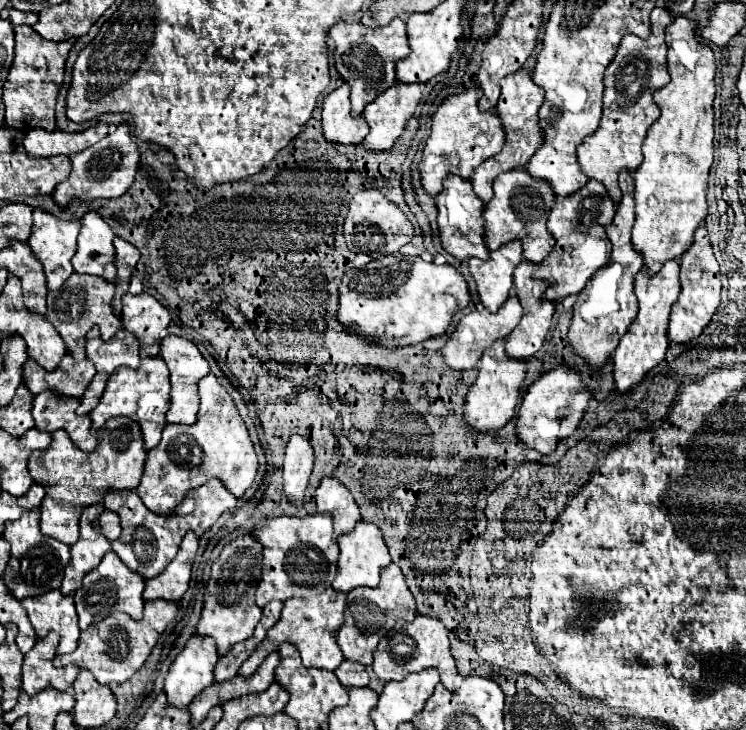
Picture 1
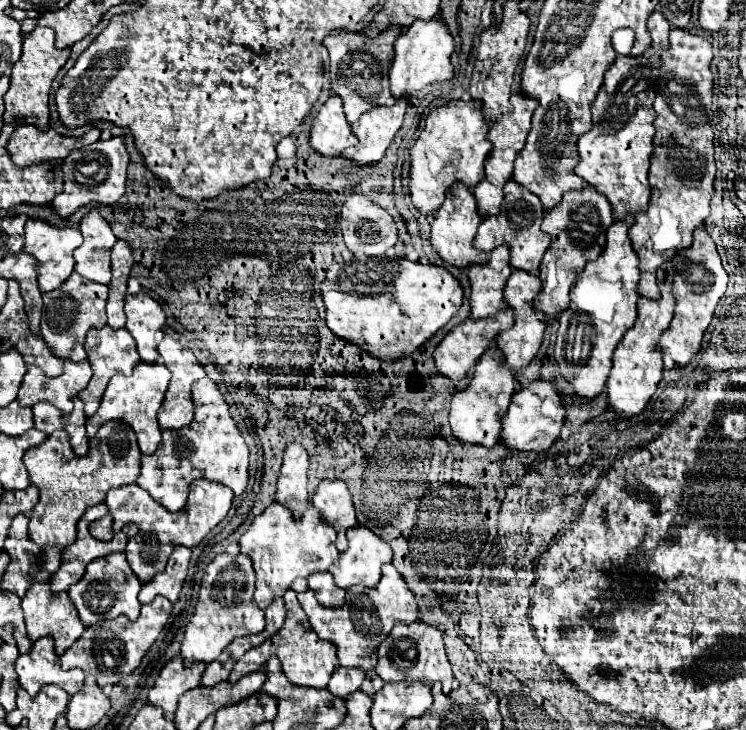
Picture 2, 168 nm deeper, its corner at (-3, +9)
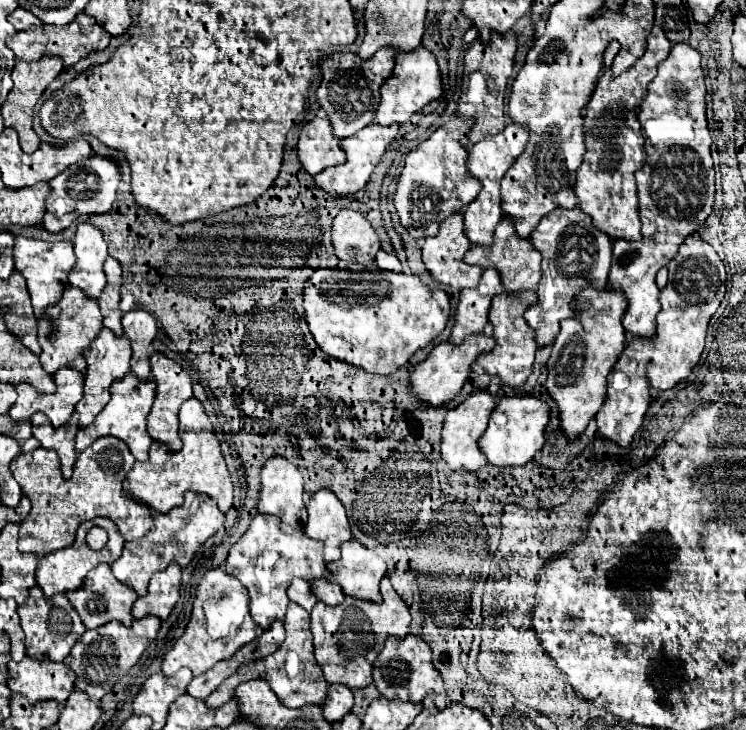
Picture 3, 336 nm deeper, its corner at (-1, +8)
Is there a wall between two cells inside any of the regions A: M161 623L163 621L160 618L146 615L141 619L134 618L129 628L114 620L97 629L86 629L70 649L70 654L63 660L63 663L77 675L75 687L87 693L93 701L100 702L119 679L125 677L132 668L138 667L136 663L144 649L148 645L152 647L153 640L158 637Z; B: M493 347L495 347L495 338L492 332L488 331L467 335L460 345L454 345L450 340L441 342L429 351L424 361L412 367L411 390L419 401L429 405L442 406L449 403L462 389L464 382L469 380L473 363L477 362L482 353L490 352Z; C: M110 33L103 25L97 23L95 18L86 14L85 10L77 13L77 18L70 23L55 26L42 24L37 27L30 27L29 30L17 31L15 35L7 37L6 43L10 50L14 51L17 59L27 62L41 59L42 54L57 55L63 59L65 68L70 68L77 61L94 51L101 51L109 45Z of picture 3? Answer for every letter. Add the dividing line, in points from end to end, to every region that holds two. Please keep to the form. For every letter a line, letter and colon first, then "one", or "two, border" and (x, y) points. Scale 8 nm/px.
A: one
B: one
C: one

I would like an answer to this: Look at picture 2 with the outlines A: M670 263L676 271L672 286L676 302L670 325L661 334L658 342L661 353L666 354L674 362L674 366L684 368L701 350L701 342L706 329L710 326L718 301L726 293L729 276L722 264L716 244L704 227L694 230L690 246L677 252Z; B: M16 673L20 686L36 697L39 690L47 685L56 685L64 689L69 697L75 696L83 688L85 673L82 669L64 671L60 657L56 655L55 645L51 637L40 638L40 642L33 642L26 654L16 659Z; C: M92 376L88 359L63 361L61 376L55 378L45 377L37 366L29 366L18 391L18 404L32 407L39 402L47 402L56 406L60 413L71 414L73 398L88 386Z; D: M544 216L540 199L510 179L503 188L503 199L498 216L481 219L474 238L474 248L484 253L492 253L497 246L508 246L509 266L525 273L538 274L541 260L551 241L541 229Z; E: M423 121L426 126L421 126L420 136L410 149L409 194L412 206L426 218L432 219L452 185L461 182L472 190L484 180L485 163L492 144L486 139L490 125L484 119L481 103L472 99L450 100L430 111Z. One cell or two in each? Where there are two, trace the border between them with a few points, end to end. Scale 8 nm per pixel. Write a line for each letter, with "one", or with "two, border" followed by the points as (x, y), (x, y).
A: one
B: one
C: one
D: one
E: one

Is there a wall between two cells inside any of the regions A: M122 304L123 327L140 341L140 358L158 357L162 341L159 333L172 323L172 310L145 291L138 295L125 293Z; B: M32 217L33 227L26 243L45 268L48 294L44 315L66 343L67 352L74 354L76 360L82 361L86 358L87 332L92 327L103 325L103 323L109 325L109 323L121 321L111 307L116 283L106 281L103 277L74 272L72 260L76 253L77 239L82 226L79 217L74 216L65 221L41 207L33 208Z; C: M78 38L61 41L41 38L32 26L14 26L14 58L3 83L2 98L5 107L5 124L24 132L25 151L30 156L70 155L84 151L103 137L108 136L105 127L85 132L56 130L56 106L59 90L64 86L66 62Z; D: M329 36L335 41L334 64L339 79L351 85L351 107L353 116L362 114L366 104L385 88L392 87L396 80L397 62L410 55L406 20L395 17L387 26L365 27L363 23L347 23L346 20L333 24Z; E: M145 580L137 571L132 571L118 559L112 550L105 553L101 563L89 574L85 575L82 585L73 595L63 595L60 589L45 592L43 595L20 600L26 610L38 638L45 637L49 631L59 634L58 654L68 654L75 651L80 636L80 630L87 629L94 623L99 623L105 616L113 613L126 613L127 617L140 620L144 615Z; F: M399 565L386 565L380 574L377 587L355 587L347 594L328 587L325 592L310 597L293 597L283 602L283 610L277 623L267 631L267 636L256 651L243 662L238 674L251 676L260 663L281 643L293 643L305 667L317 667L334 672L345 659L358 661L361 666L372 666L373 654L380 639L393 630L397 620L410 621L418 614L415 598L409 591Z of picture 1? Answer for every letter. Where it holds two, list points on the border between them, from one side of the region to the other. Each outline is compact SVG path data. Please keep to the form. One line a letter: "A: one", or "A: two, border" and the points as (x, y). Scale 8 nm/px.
A: one
B: two, border (74, 272), (56, 289), (48, 290)
C: two, border (55, 130), (47, 130), (37, 126), (24, 134)
D: one
E: two, border (73, 595), (77, 624), (80, 629)
F: two, border (346, 594), (343, 621), (335, 632), (337, 646), (345, 658)

